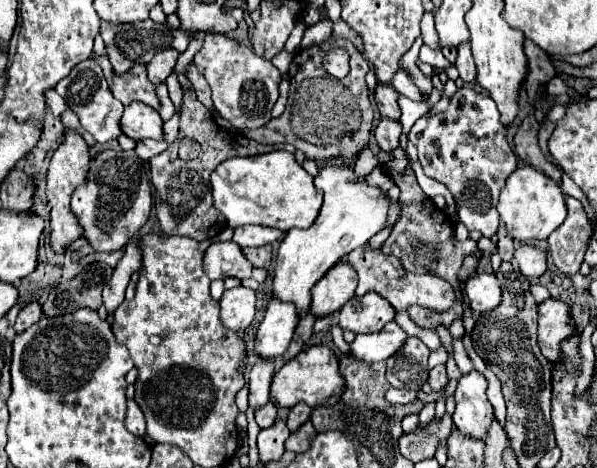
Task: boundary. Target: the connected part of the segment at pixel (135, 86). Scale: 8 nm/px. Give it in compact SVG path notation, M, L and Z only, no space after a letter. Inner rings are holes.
M134 65L122 77L116 75L112 83L112 95L124 105L130 105L132 101L142 101L156 111L160 109L160 101L156 97L156 85L150 83L150 79L146 77L144 65Z

